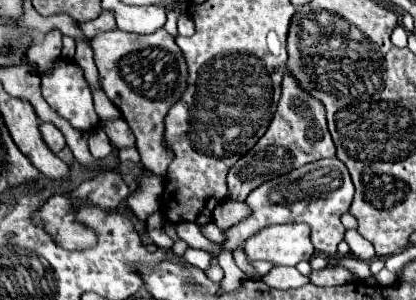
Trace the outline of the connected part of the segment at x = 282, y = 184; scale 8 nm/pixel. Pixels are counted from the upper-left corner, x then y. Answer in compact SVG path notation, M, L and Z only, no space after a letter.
M321 159L309 165L303 165L301 169L293 169L287 175L275 177L261 187L257 187L249 197L247 205L253 209L253 215L243 219L239 225L227 229L227 241L223 247L227 251L233 251L237 245L245 243L251 235L255 235L259 229L271 223L307 223L311 227L311 241L315 249L329 255L329 265L335 263L333 255L337 255L337 245L343 241L345 227L341 225L339 217L349 209L353 201L353 183L349 177L347 167L337 159Z

